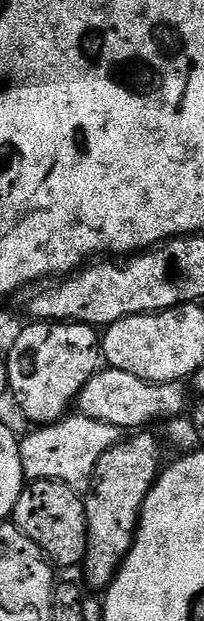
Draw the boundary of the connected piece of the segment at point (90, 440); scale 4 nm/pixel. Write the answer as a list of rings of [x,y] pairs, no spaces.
[[[71,415],[54,425],[35,427],[32,430],[19,443],[24,478],[28,482],[60,481],[76,491],[86,490],[90,486],[97,459],[101,459],[101,455],[105,455],[105,451],[109,451],[109,447],[121,439],[121,431],[117,427],[82,415]]]

